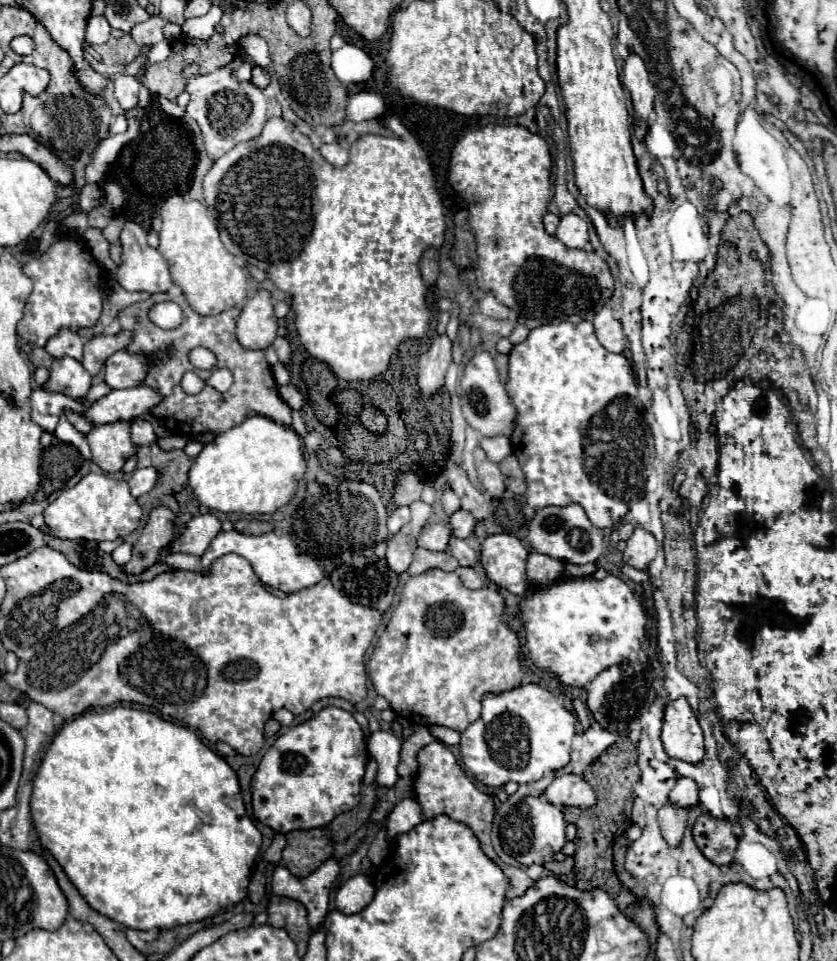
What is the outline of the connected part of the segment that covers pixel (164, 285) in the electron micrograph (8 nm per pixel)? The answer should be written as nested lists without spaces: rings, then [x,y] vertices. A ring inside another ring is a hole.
[[[127,222],[121,230],[121,248],[123,248],[123,264],[117,268],[117,276],[115,280],[129,292],[167,292],[173,286],[169,268],[165,258],[161,256],[161,252],[157,252],[155,248],[151,248],[147,244],[147,232],[135,224],[135,222]]]

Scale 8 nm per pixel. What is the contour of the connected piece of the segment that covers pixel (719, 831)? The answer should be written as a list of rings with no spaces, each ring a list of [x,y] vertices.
[[[701,814],[693,826],[693,838],[699,850],[713,864],[731,864],[737,848],[737,834],[733,822],[727,818],[713,818],[711,814]]]

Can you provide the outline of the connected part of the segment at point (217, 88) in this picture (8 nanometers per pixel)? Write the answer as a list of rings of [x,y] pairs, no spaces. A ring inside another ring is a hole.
[[[237,60],[227,64],[225,70],[217,70],[213,74],[201,76],[197,72],[197,66],[187,66],[185,76],[187,76],[187,92],[191,94],[191,102],[187,106],[187,114],[191,114],[207,144],[207,152],[213,160],[229,152],[235,144],[253,140],[255,136],[261,134],[265,122],[267,122],[267,100],[263,92],[251,84],[251,82],[241,82],[233,76],[237,70]]]

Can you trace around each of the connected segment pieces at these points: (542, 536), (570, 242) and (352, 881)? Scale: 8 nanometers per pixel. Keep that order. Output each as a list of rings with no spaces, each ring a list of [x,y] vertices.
[[[569,504],[563,508],[547,506],[547,508],[537,510],[535,518],[529,524],[527,540],[535,552],[561,560],[563,564],[597,562],[605,552],[603,532],[589,522],[589,518],[585,516],[585,510],[579,504]]]
[[[573,212],[563,214],[555,236],[569,248],[585,248],[587,240],[589,240],[587,222],[581,216],[573,214]]]
[[[355,874],[351,876],[337,892],[337,898],[335,898],[335,904],[337,904],[337,910],[343,912],[343,914],[355,914],[355,912],[361,912],[369,902],[371,902],[371,896],[375,894],[375,888],[373,884],[369,882],[367,876],[363,874]]]

